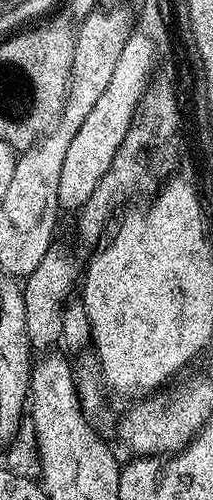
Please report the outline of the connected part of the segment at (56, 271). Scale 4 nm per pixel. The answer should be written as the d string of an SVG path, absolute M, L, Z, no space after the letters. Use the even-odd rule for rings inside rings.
M57 243L49 248L47 255L43 255L39 267L35 267L35 271L31 271L31 275L24 278L25 322L31 350L45 349L41 351L49 351L56 346L53 344L61 341L61 332L63 331L61 311L65 302L74 296L82 277L83 261L77 258L76 251Z

